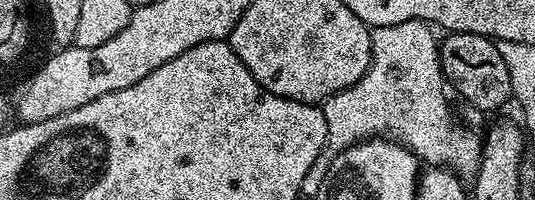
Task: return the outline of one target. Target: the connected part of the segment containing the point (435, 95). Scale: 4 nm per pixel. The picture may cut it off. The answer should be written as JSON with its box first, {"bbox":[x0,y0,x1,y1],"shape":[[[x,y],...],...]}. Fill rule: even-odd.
{"bbox":[323,21,483,182],"shape":[[[423,21],[379,25],[372,30],[371,59],[365,74],[351,87],[339,91],[333,97],[325,98],[323,102],[327,119],[325,147],[330,154],[341,153],[347,147],[370,137],[384,137],[407,146],[415,154],[418,162],[429,167],[447,169],[460,177],[462,182],[472,182],[481,166],[483,137],[480,132],[472,133],[471,130],[457,125],[452,111],[449,110],[449,101],[445,98],[447,82],[441,71],[439,37],[436,37],[432,31],[434,32]]]}

